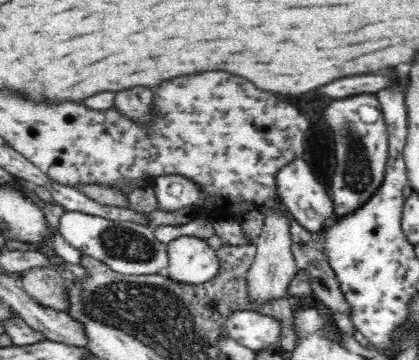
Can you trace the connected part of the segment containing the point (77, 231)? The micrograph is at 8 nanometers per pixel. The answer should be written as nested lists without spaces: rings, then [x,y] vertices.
[[[65,211],[58,231],[70,245],[82,254],[105,263],[112,271],[122,275],[152,275],[166,272],[170,265],[170,248],[160,241],[154,226],[131,221],[112,221],[76,211]]]

